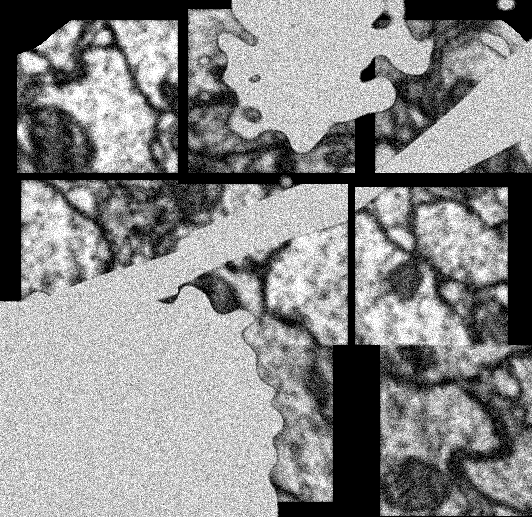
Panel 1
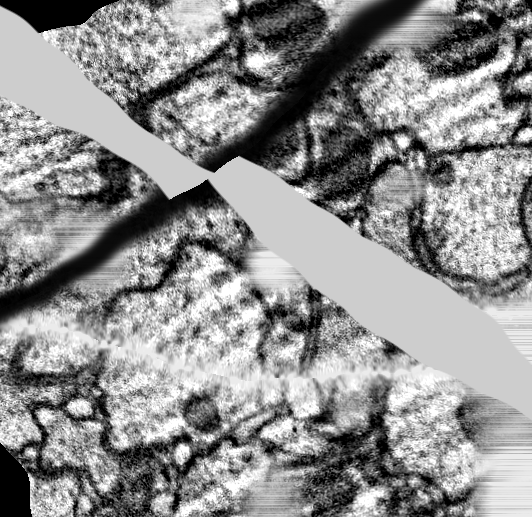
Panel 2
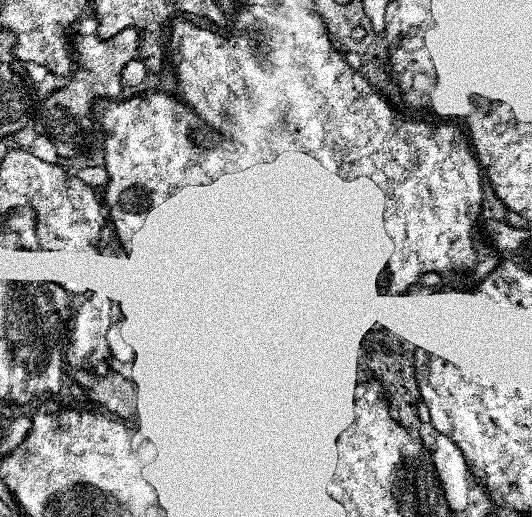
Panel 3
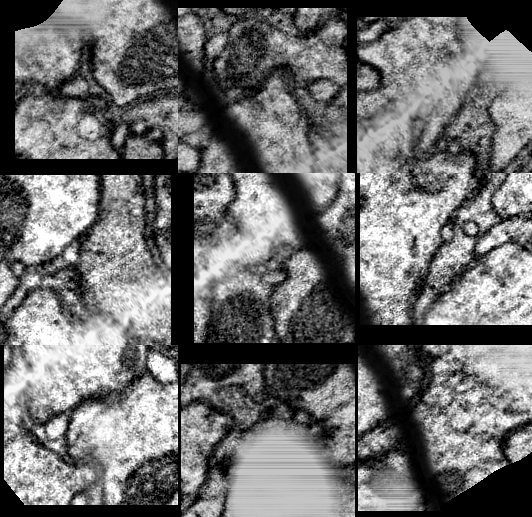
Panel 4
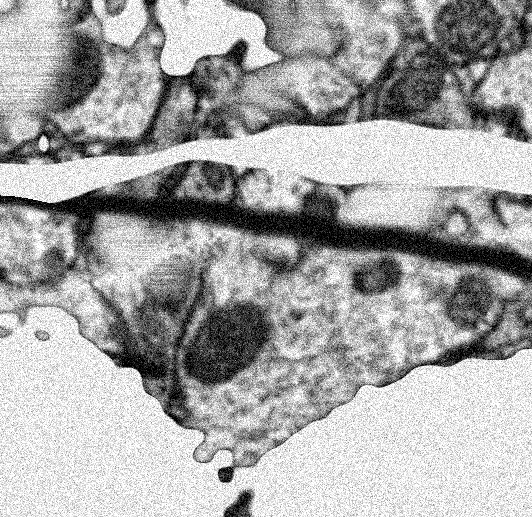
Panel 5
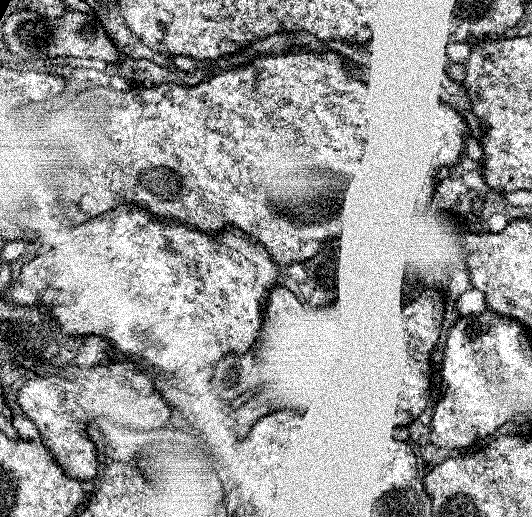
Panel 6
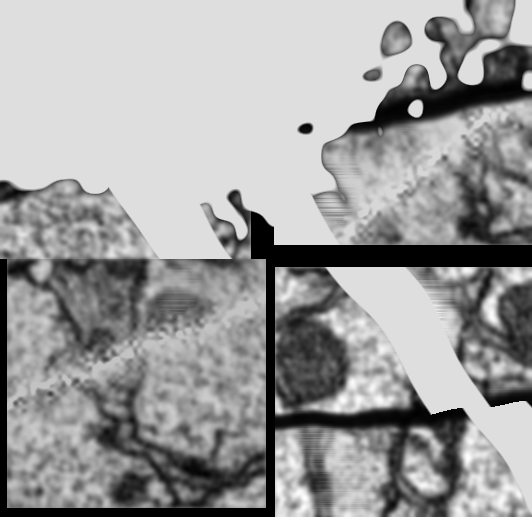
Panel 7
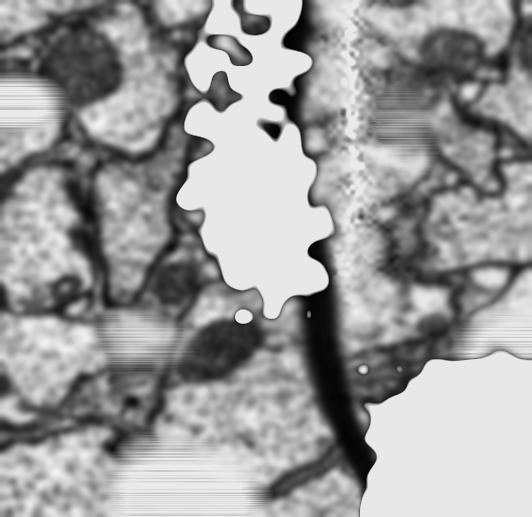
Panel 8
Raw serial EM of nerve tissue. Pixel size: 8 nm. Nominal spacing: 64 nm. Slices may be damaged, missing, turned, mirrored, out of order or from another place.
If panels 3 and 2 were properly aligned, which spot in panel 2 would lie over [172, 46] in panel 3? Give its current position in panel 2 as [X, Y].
[51, 369]

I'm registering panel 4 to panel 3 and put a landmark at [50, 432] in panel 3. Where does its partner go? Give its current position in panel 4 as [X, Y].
[85, 115]

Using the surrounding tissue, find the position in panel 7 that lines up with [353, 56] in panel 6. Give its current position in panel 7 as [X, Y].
[218, 474]

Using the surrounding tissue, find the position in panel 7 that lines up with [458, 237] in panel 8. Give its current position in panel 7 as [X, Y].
[507, 200]

